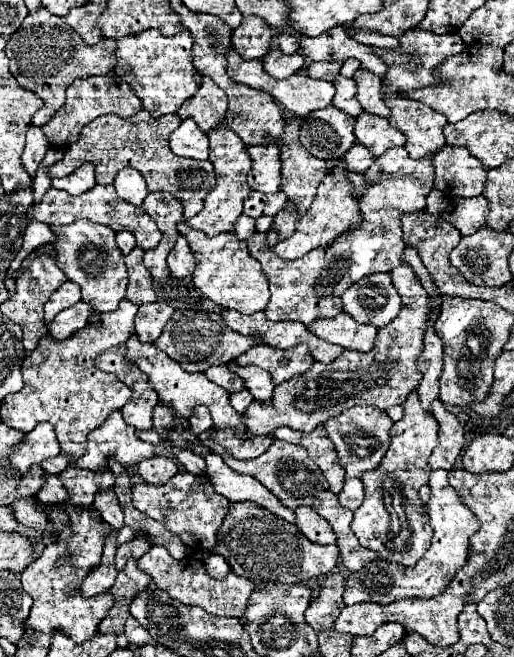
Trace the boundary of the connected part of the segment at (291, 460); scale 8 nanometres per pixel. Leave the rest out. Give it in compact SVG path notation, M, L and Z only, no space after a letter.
M214 429L200 433L200 435L198 435L200 443L206 445L206 447L210 447L214 453L222 455L224 463L226 463L230 469L234 469L236 473L244 473L244 475L250 475L250 477L258 479L266 489L270 489L270 491L280 499L280 503L282 503L284 507L296 509L296 507L300 507L300 505L306 505L306 507L312 507L318 515L322 515L322 517L332 525L332 529L334 529L334 533L336 533L336 545L340 547L342 563L344 563L344 567L346 567L350 573L356 573L356 571L360 571L364 565L368 565L368 563L372 563L374 559L378 559L372 549L364 549L364 547L358 543L354 531L350 529L352 513L350 513L346 507L342 507L342 505L338 503L338 497L328 489L328 483L326 483L324 475L322 475L318 469L306 467L306 465L316 465L316 463L308 457L308 453L306 453L304 447L276 439L276 443L272 443L272 445L268 447L268 451L264 451L264 455L260 455L260 457L256 457L256 459L250 459L250 461L240 461L240 459L232 459L222 447L218 447L216 443L212 443L212 441L208 439L210 433L214 433Z

